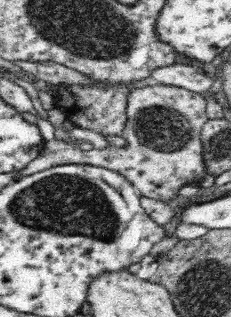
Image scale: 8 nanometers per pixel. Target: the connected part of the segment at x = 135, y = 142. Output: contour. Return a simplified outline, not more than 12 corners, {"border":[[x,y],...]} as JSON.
{"border":[[128,89],[125,146],[47,141],[20,175],[59,164],[113,169],[142,199],[179,198],[210,174],[206,98]]}

